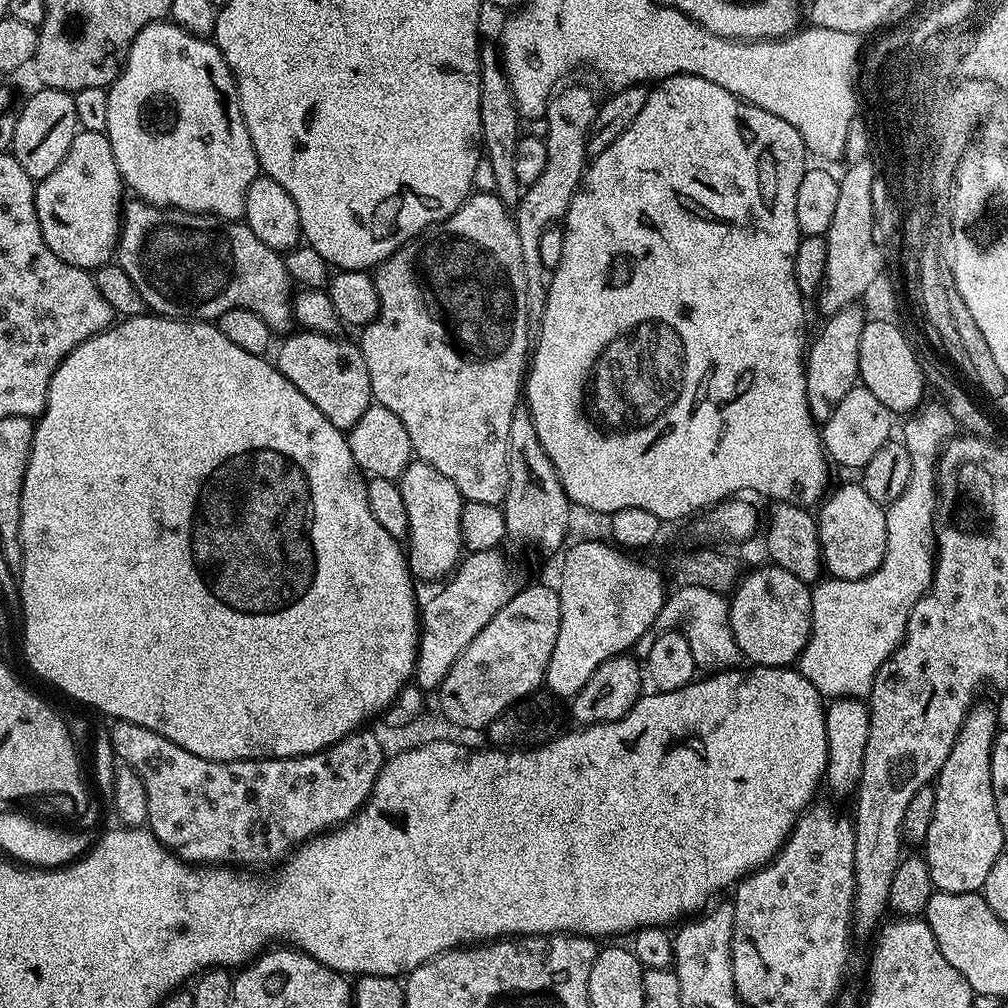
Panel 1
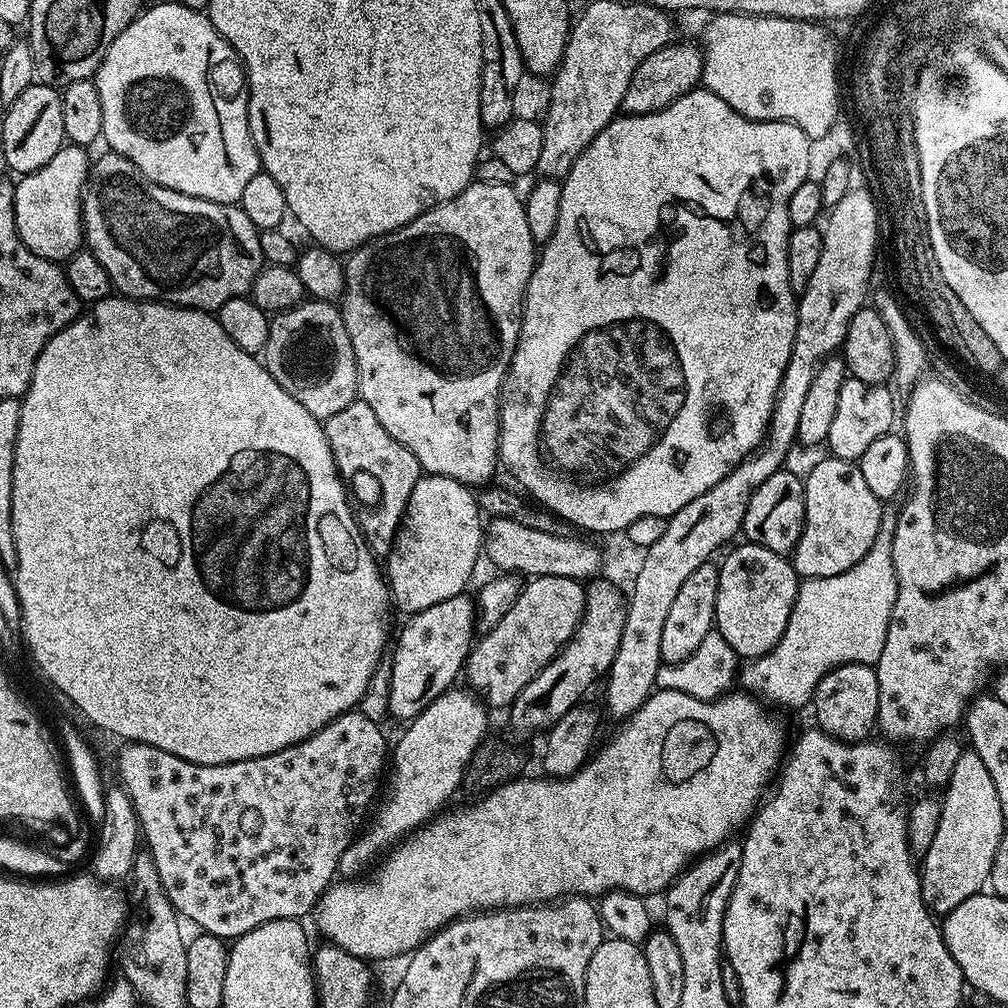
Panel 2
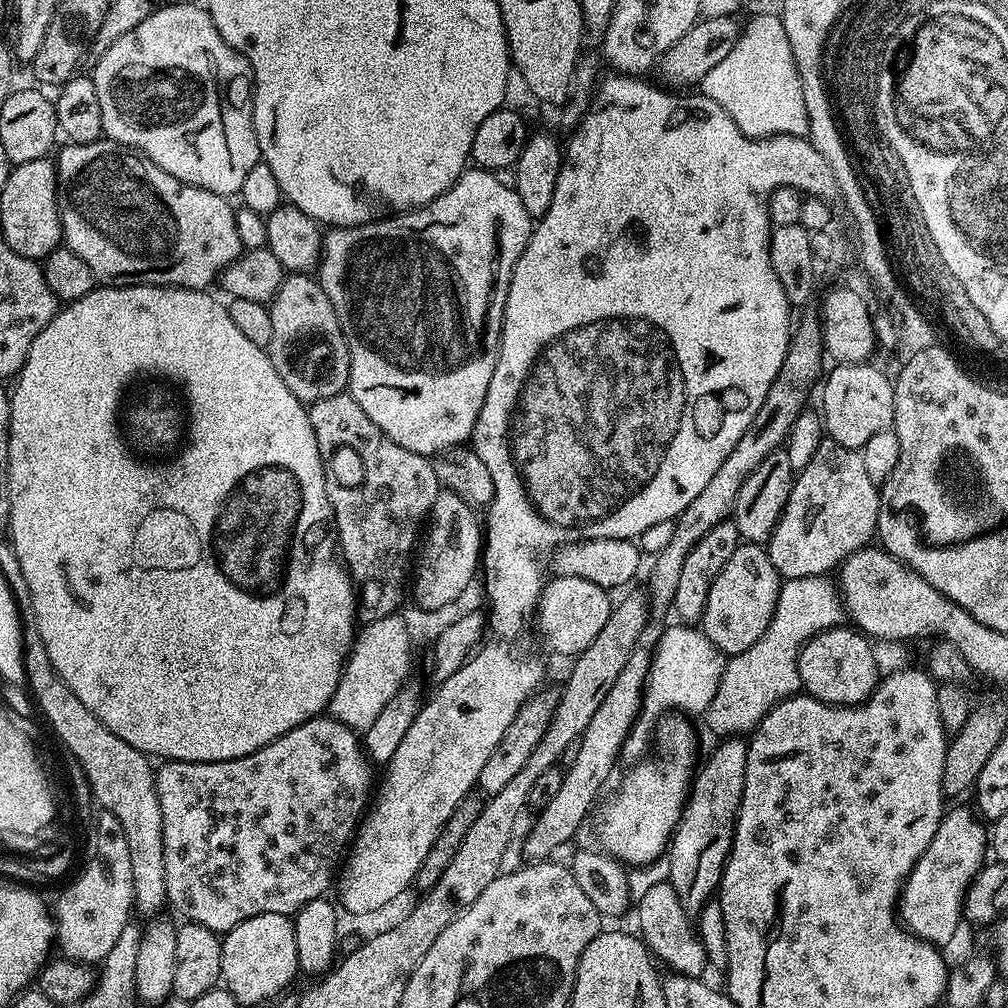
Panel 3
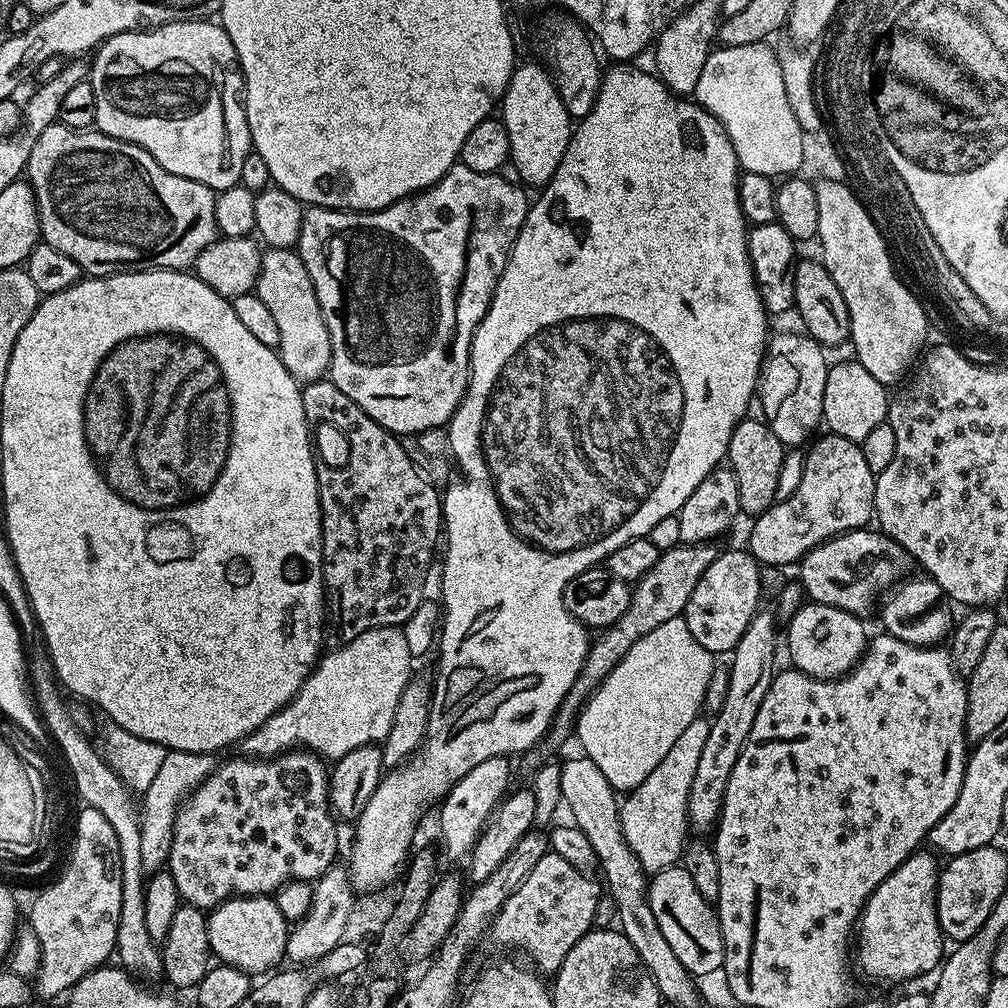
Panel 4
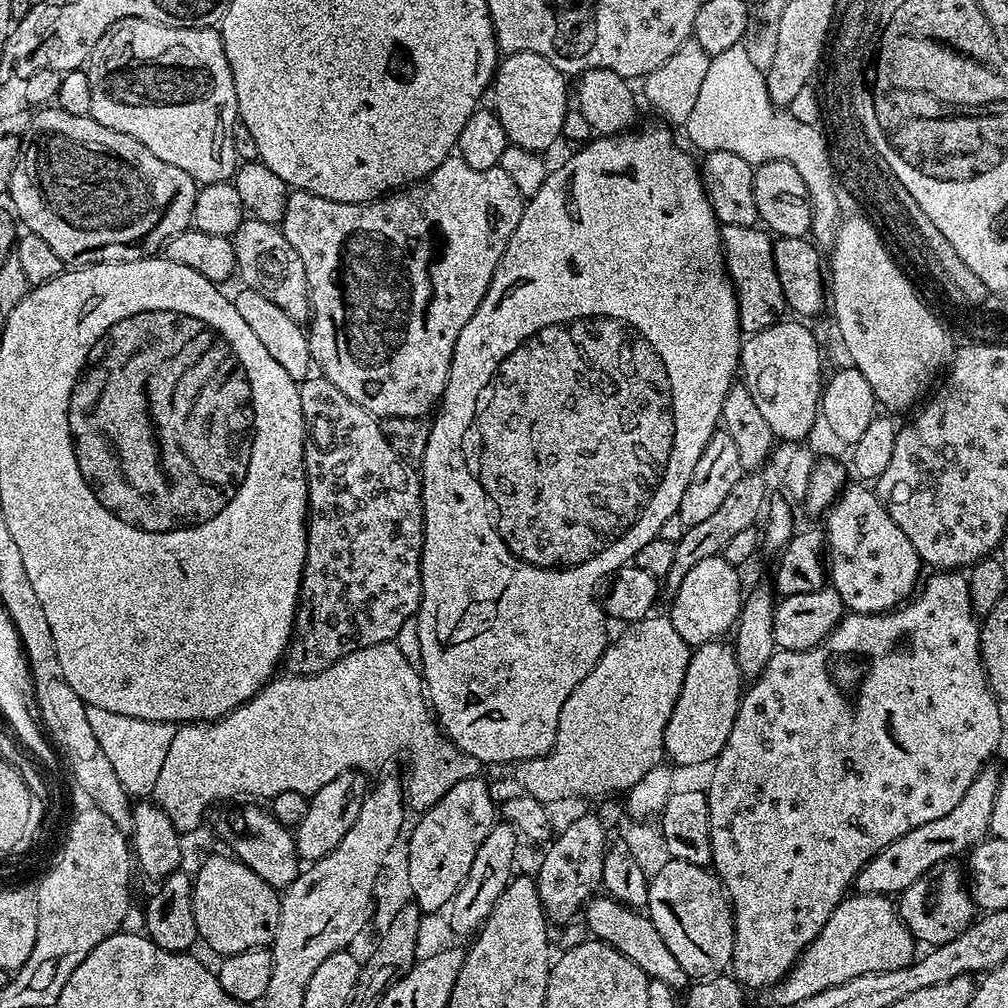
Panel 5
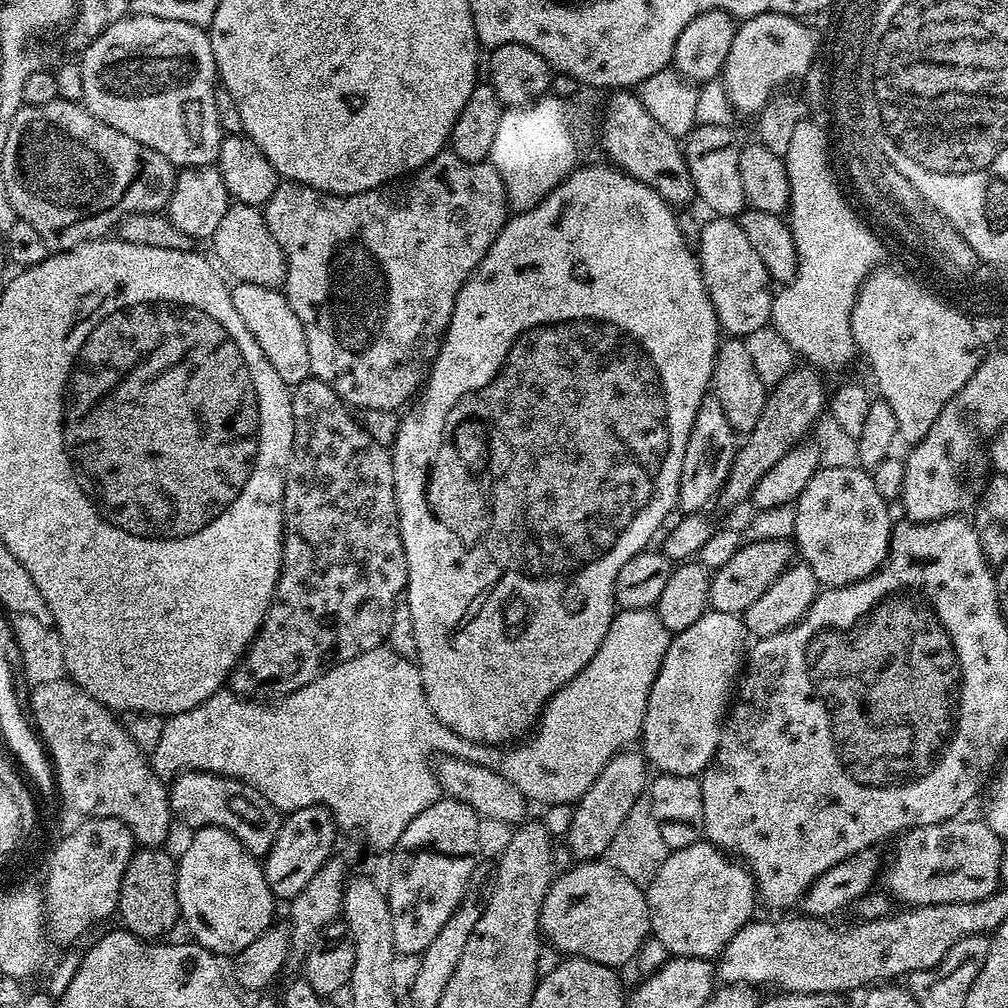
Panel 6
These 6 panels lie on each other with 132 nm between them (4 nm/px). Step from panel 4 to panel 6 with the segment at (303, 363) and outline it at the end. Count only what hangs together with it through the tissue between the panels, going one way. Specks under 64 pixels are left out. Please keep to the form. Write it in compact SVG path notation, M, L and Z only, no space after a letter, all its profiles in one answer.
M233 203L222 217L218 230L214 230L210 238L211 244L213 252L211 255L215 263L229 277L232 275L233 281L254 282L258 286L271 288L280 288L283 285L286 278L284 251L282 246L278 246L278 242L274 242L274 234L270 234L264 221L264 213L260 208L251 208L249 204Z

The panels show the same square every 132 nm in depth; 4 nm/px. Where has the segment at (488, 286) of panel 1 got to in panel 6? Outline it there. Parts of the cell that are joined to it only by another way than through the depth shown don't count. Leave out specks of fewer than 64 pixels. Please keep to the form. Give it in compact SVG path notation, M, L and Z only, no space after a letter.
M450 150L439 152L425 168L411 173L407 178L353 196L332 196L329 192L319 192L305 184L284 180L274 190L267 204L263 205L262 211L270 234L274 234L274 242L278 242L278 246L282 246L284 251L286 278L282 291L290 302L290 310L298 314L298 322L302 322L306 330L306 346L310 350L312 376L329 384L344 399L345 404L356 410L365 408L400 410L419 393L428 373L432 370L436 355L440 353L440 344L454 314L456 295L460 293L464 283L472 277L476 267L482 262L482 258L510 219L508 195L496 167L490 162L471 164L458 158Z

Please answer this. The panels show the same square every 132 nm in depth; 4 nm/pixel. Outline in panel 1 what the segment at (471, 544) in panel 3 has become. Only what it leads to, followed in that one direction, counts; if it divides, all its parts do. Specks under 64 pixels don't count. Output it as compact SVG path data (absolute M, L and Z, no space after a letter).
M417 459L408 464L398 486L407 514L406 555L413 577L418 580L447 577L459 563L464 550L461 532L464 499L461 492L450 478L443 477L428 463Z

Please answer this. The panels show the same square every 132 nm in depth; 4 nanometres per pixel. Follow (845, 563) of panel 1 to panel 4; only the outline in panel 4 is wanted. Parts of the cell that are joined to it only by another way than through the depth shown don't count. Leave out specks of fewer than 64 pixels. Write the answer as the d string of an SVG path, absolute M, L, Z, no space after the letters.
M822 436L807 449L798 490L751 521L746 548L761 565L795 565L814 546L843 532L863 528L869 523L867 520L873 519L877 473L870 470L863 447L841 436Z

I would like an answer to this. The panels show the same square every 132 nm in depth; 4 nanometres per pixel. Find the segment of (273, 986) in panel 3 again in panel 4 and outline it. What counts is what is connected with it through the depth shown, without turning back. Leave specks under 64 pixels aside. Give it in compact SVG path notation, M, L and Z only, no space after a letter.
M271 895L238 896L224 900L207 913L207 918L208 946L211 955L219 963L241 968L249 974L257 974L256 972L267 973L275 969L279 965L276 963L285 959L284 947L288 941L290 922L282 910L278 910Z

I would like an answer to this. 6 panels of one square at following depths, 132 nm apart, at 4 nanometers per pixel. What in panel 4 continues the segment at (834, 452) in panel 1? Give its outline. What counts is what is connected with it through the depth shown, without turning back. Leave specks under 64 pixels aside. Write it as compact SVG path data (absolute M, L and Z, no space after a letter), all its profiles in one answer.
M848 358L841 364L833 363L828 369L826 394L822 398L823 423L826 428L828 424L827 431L831 435L863 442L874 426L887 421L889 399L890 392L885 384L878 382L878 378L874 378L874 374L855 358Z

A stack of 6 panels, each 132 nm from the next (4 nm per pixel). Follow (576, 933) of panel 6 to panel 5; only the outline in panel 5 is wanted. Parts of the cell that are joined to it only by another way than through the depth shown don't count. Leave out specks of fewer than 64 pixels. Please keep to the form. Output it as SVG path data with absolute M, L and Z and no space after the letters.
M600 894L588 901L586 921L589 933L595 939L602 940L617 948L622 954L626 954L626 958L630 958L630 962L634 962L634 966L642 969L649 978L666 982L666 986L674 990L684 990L689 987L690 977L686 974L686 970L678 966L678 958L670 954L670 946L662 942L662 934L658 934L654 922L643 911L630 908L607 894Z

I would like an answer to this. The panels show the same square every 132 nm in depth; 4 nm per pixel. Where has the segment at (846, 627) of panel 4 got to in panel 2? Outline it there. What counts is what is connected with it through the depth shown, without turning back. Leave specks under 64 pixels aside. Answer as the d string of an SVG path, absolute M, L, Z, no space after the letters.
M843 664L830 670L818 682L812 695L811 707L816 708L816 720L820 731L836 740L859 742L873 735L877 727L878 674L871 664Z

